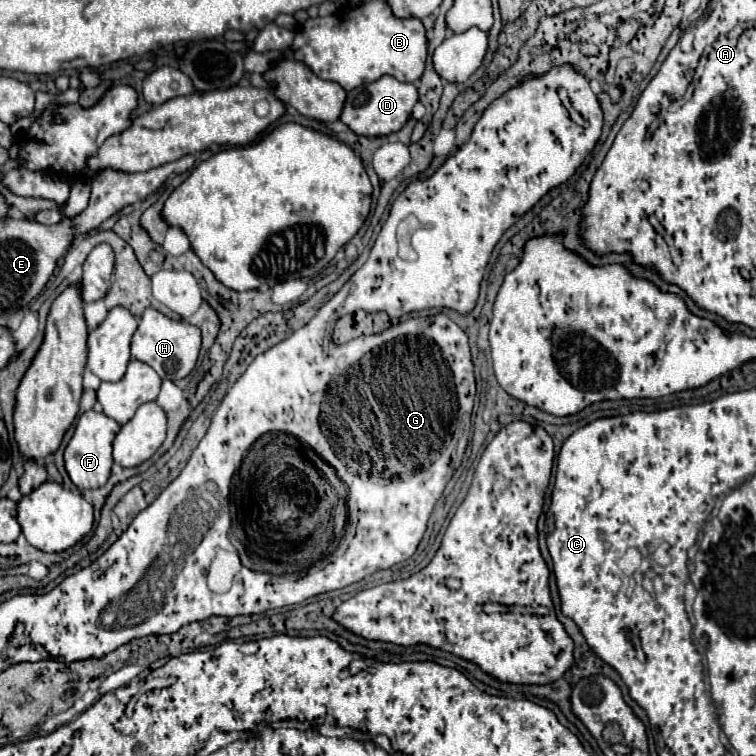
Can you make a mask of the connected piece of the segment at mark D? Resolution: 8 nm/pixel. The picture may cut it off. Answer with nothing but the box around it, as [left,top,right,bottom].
[340,75,418,137]

